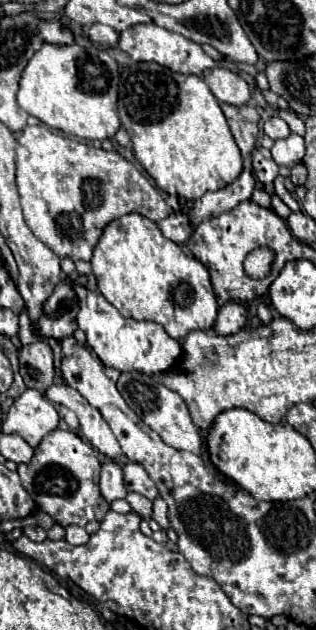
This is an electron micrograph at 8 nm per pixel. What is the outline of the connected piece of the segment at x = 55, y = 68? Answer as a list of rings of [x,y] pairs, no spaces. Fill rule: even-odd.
[[[48,44],[30,58],[20,76],[18,106],[30,116],[36,116],[46,126],[62,130],[70,136],[86,140],[106,140],[114,138],[120,128],[118,120],[118,62],[106,52],[94,46],[82,48],[78,44]],[[94,60],[94,76],[82,74],[82,64]]]

